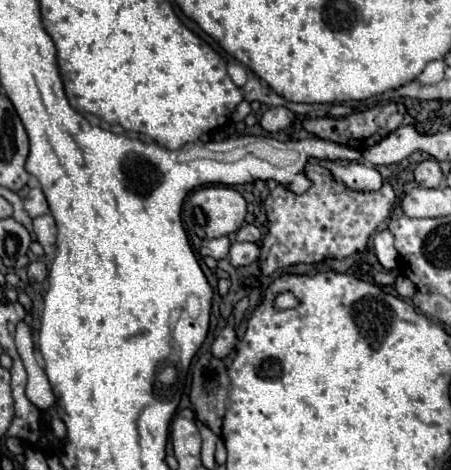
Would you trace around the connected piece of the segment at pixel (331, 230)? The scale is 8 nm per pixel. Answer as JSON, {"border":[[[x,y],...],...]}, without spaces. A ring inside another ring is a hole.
{"border":[[[311,162],[307,176],[313,180],[313,186],[297,196],[281,186],[277,186],[265,200],[268,232],[263,238],[261,255],[258,260],[260,273],[269,276],[275,270],[297,266],[297,264],[315,264],[327,258],[343,259],[365,250],[369,236],[389,218],[396,195],[389,184],[383,184],[377,192],[355,192],[333,176],[311,174]]]}

